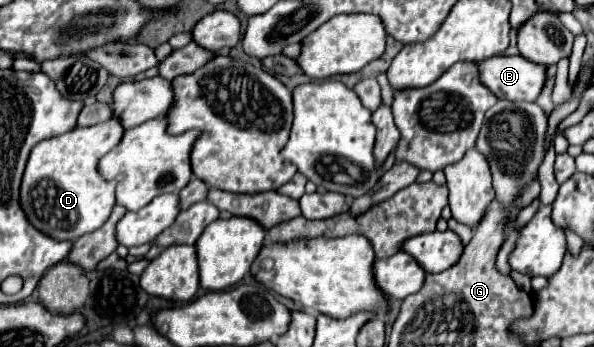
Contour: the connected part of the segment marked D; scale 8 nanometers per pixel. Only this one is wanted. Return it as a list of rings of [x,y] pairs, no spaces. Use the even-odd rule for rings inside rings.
[[[111,118],[107,124],[75,128],[63,136],[43,140],[31,150],[21,182],[21,204],[37,230],[55,240],[75,242],[107,222],[115,206],[115,184],[101,178],[97,164],[121,142],[123,132],[123,124]]]

